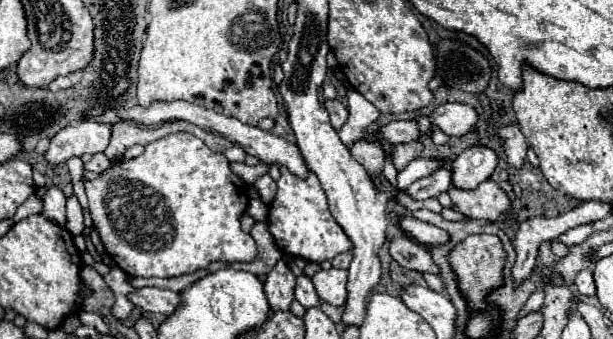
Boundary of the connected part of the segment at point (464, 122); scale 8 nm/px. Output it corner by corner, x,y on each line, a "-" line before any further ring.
446,103
436,107
430,115
418,119
418,127
422,135
430,135
430,125
436,123
446,135
462,137
476,129
478,113
474,107
466,103

